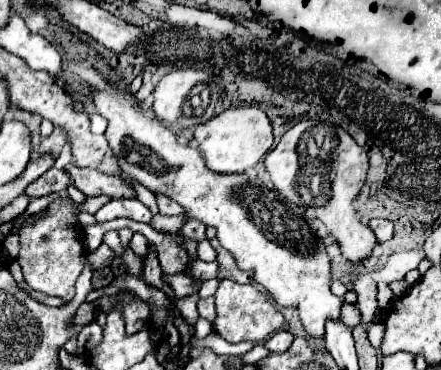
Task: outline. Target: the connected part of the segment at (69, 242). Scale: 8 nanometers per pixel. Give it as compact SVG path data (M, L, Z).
M62 193L60 199L48 205L48 217L40 219L30 227L22 227L20 231L20 255L18 263L22 265L22 273L26 283L52 297L60 297L64 301L74 299L74 283L86 263L88 251L80 241L80 225L76 221L76 213L72 211L72 199Z

